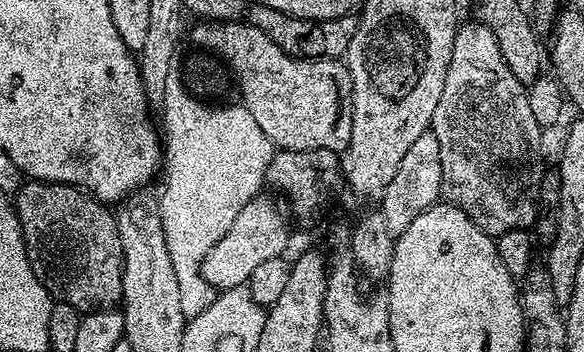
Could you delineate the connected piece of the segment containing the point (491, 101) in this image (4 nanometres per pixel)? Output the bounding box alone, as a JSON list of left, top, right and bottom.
[432,20,544,239]

